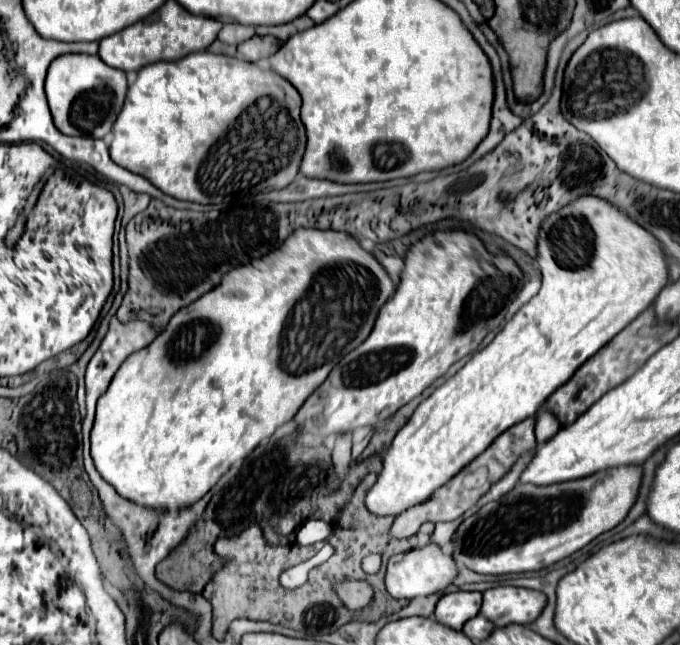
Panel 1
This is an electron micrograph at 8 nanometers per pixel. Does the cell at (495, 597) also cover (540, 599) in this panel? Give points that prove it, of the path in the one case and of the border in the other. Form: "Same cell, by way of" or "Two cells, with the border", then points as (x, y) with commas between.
Same cell, by way of (526, 607)

